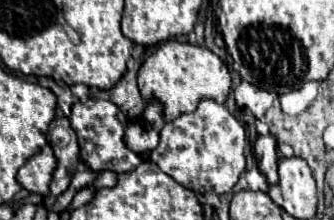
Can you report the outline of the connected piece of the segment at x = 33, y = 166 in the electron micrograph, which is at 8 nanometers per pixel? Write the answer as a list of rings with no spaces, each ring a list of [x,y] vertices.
[[[51,146],[43,148],[35,156],[31,156],[17,172],[17,182],[35,194],[49,194],[49,182],[53,178],[53,172],[57,168],[57,158],[51,150]]]

